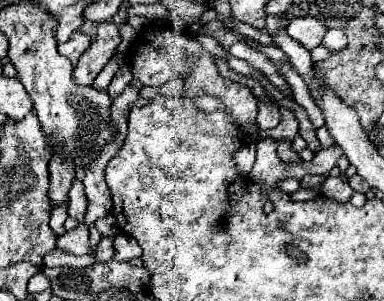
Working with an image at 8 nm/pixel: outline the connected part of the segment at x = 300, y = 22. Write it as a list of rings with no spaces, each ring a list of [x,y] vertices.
[[[303,16],[303,18],[293,18],[291,24],[287,26],[287,32],[293,40],[297,40],[307,50],[311,50],[311,48],[321,44],[327,28],[319,20],[311,18],[311,16]]]

